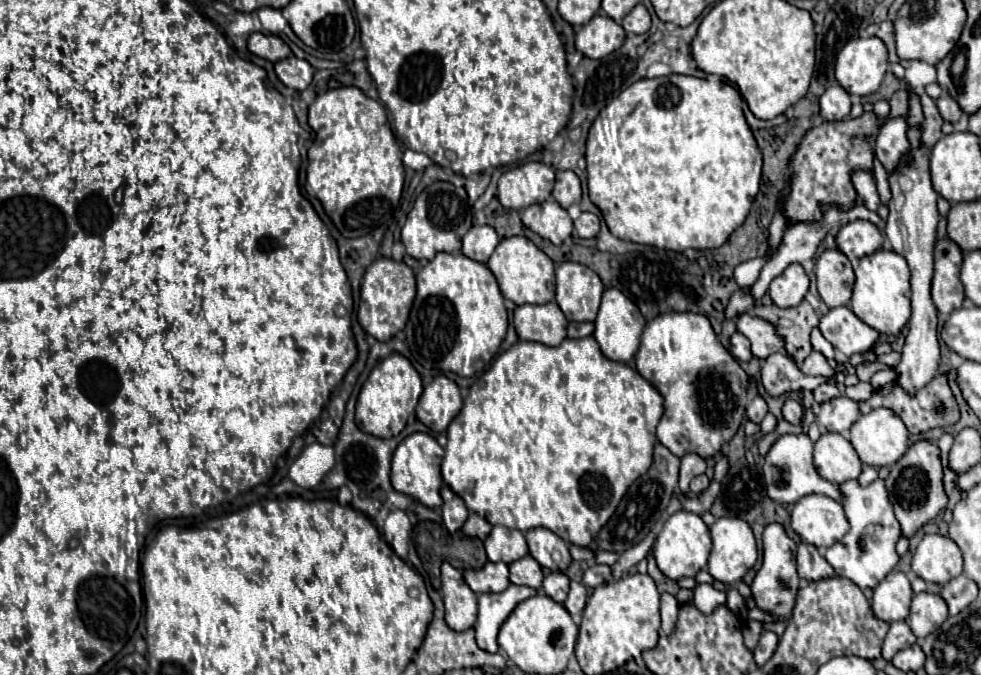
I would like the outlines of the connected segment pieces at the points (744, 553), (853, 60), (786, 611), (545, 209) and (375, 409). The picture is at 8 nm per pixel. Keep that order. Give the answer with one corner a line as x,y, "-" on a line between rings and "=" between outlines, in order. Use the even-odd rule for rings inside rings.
720,517
710,533
714,547
708,557
708,573
722,583
738,583
758,557
752,529
742,519
=
878,37
848,41
836,57
836,81
850,95
872,95
888,71
888,51
=
770,523
766,525
762,535
762,547
764,547
762,565
752,581
752,593
754,593
756,605
766,613
776,615
778,619
788,619
800,587
800,577
796,573
796,543
786,535
780,523
=
554,199
526,207
522,211
522,223
554,245
560,245
574,229
568,211
=
390,353
388,357
380,359
372,373
368,375
358,401
356,401
356,425
374,437
396,437
408,417
414,413
418,397
422,393
422,379
414,365
400,353

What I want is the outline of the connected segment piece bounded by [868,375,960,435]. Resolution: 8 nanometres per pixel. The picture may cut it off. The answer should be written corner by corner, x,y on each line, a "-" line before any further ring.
936,375
920,393
916,393
916,397
908,397
904,393
904,389
900,389
898,385
892,389
892,393
888,395
880,395
880,393
874,393
872,399
868,401
870,407
886,407
886,409
892,409
906,425
906,429
914,435
922,433
922,431
928,431
928,429
934,429
934,427
948,427
952,423
956,423
960,419
960,411
958,411
958,405
954,401
954,395
946,383
946,377
942,375

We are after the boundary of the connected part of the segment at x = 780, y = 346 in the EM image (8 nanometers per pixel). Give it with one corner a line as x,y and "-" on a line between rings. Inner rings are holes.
742,313
736,321
736,327
742,335
746,335
750,339
754,357
766,359
768,355
772,355
776,351
784,351
784,341
780,341
780,337
776,337
776,329
772,329
772,325
768,325
768,321
764,321
762,317

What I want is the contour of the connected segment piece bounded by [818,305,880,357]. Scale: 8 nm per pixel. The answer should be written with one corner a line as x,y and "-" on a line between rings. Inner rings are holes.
834,307
820,319
822,335
834,345
834,349
842,351
846,357
854,353
868,353
874,349
880,333
860,321
850,307

